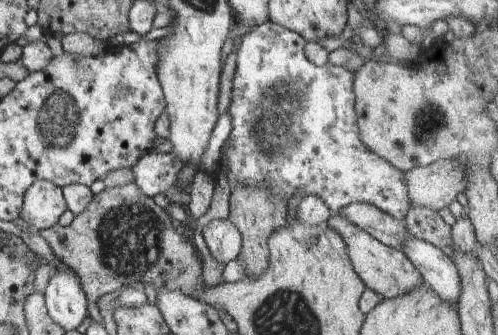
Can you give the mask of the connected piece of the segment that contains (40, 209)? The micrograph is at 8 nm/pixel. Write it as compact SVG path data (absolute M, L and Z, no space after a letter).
M36 181L31 184L23 196L19 221L24 221L36 230L44 230L58 224L60 217L67 208L67 202L63 195L63 188L50 181Z

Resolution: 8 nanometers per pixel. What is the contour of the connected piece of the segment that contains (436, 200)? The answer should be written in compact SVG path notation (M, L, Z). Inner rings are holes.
M462 159L436 161L404 172L411 206L439 211L464 192L469 180Z

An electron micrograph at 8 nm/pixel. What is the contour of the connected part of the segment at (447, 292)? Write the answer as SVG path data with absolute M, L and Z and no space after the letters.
M414 235L407 236L401 251L445 303L457 304L461 280L456 265L449 256L431 242Z

